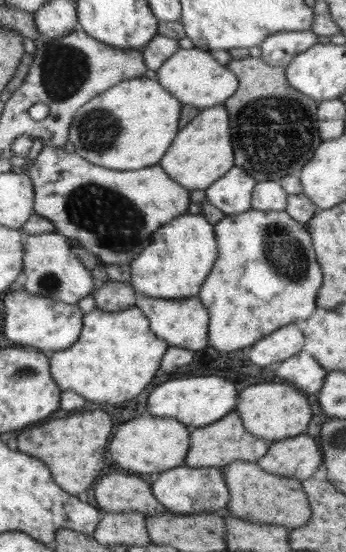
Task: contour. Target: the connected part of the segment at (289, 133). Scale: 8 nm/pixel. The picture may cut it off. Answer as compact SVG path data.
M246 56L242 59L231 59L226 68L230 68L236 74L240 84L238 90L234 92L234 96L224 102L224 106L228 110L228 116L230 116L232 148L234 148L234 158L236 158L234 166L244 168L244 172L248 172L257 183L268 180L278 181L279 178L284 178L286 174L298 175L302 168L313 158L316 150L323 142L320 139L319 124L316 120L318 102L304 96L302 92L296 92L289 85L284 67L266 64L261 58L248 58Z

